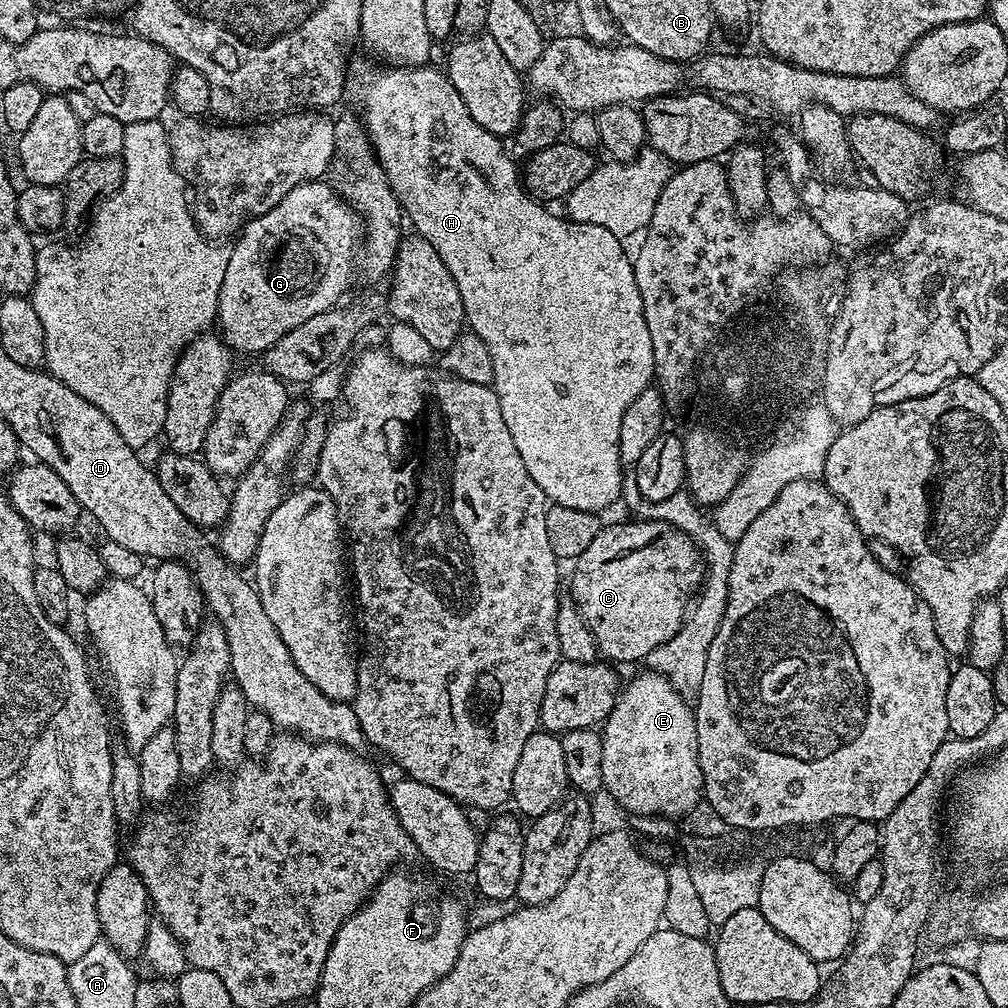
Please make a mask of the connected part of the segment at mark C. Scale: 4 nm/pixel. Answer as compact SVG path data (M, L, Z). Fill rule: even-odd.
M639 518L629 520L629 524L612 524L609 528L608 525L601 527L600 532L590 546L587 546L586 550L574 560L576 573L572 576L572 592L570 592L571 599L575 600L576 605L579 606L585 622L588 623L588 628L596 639L599 655L612 662L621 660L624 664L632 664L635 660L643 661L655 648L662 646L670 638L674 638L674 634L678 634L678 630L685 622L685 617L689 614L690 605L693 603L697 593L700 592L705 578L704 557L701 555L700 549L696 547L695 542L686 533L674 527L674 525L668 525L664 521L642 520Z

